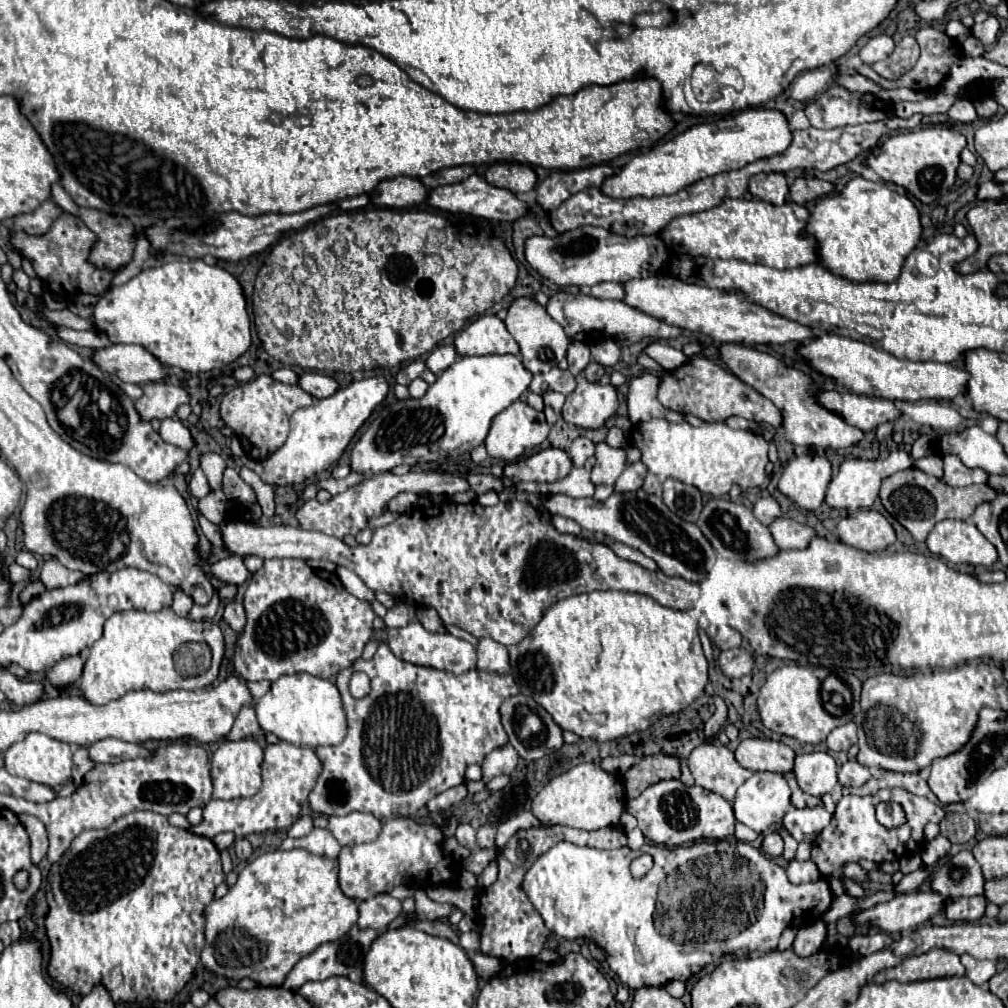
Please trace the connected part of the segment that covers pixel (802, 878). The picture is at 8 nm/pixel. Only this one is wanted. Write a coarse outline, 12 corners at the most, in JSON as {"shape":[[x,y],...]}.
{"shape":[[789,861],[791,883],[809,883],[821,877],[813,861]]}

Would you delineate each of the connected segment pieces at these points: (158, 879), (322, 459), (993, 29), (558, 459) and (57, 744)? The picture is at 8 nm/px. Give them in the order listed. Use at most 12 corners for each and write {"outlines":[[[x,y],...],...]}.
{"outlines":[[[133,811],[49,871],[49,975],[173,999],[215,843]],[[385,377],[353,381],[291,415],[263,461],[269,485],[295,485],[339,461],[387,397]],[[995,15],[987,17],[973,31],[985,47],[993,45],[999,35]],[[543,449],[503,467],[517,481],[557,483],[573,469],[569,453]],[[29,733],[5,751],[11,775],[57,789],[71,779],[67,743]]]}

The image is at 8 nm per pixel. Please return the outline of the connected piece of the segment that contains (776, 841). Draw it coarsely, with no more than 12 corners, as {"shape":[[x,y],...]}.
{"shape":[[777,831],[763,837],[763,851],[771,857],[783,853],[783,837]]}

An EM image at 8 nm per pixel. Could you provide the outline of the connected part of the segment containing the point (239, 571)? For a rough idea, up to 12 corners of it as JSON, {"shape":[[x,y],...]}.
{"shape":[[241,557],[211,563],[207,575],[229,585],[247,581]]}

